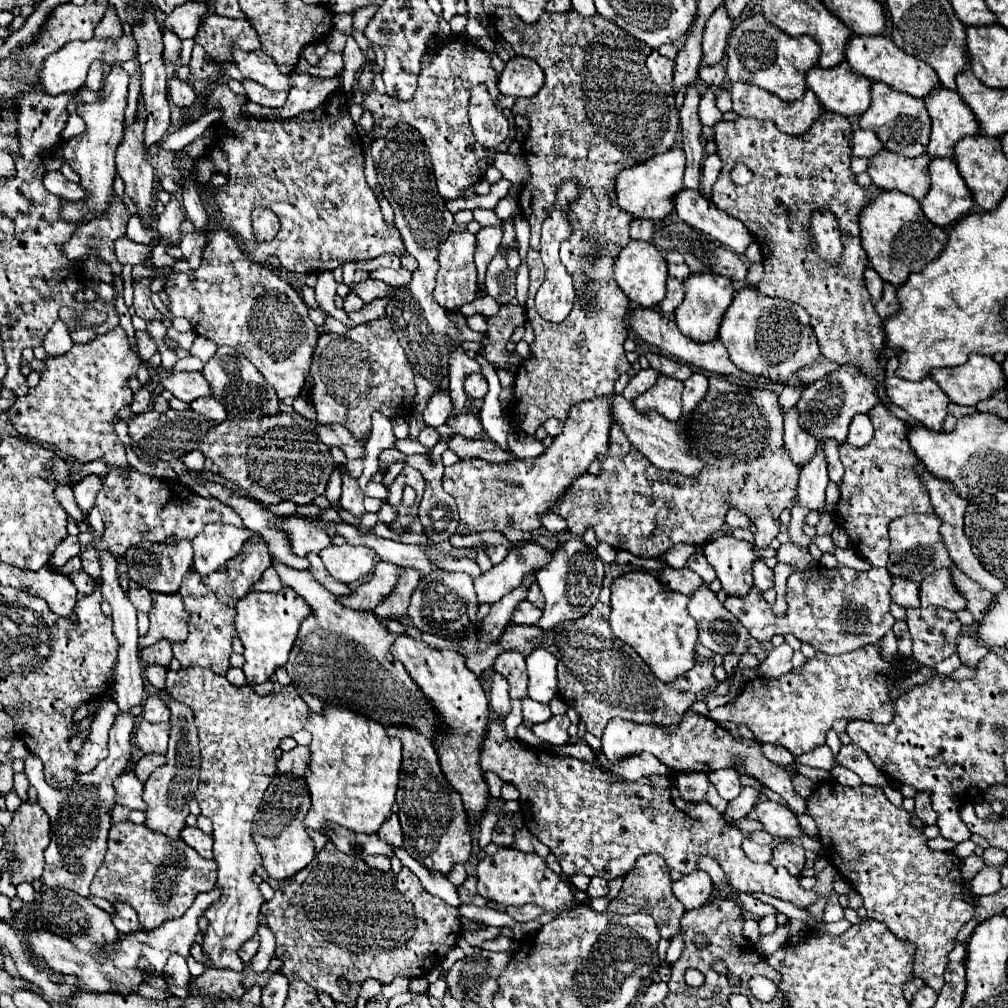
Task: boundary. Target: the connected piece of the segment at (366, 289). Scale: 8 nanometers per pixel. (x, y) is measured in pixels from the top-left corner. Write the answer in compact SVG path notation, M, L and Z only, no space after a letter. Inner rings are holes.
M364 280L359 282L359 284L351 284L351 292L357 294L363 302L371 302L375 298L383 298L387 296L389 292L389 285L387 285L383 280Z

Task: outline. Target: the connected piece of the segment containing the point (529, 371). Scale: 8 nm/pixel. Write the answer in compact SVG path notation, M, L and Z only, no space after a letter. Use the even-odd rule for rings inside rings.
M499 8L493 12L493 26L519 56L529 56L537 60L537 64L545 72L545 84L535 96L531 96L531 106L511 108L513 114L525 116L531 126L523 144L531 178L523 184L519 204L523 210L521 214L531 226L531 242L527 254L531 288L525 312L527 320L535 328L535 342L529 346L531 356L523 360L523 376L515 378L515 400L509 406L509 416L511 420L519 422L525 434L535 436L535 430L547 418L557 416L559 420L565 420L573 404L611 394L615 380L631 368L623 350L623 342L627 338L625 320L629 316L629 298L623 294L613 278L613 264L621 248L625 248L631 240L629 222L633 220L633 216L621 212L613 198L613 186L615 176L623 168L631 168L639 162L671 150L675 134L679 132L679 110L675 108L675 94L671 84L673 62L661 56L655 48L649 48L637 38L631 38L631 34L617 28L615 22L607 22L607 18L603 18L601 14L583 18L581 14L575 14L575 10L567 10L563 14L545 12L541 14L539 22L523 24L523 20L511 14L511 10ZM563 178L579 178L579 198L575 198L575 206L571 206L569 214L573 226L571 278L575 280L577 298L573 302L569 318L565 318L565 322L551 324L537 314L533 298L543 282L543 274L539 274L539 232L547 214L551 214L551 206L555 206L555 190L559 190L559 182L563 182Z

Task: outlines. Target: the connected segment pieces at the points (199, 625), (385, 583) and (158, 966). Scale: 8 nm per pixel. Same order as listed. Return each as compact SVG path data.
M251 538L251 542L245 542L241 552L231 558L227 564L223 564L213 574L201 576L197 572L189 572L187 578L183 578L179 594L183 596L185 610L189 612L189 636L183 642L173 644L173 656L181 662L181 666L201 666L211 668L215 674L225 676L229 668L229 658L233 654L231 642L237 636L235 634L235 604L239 598L251 592L255 582L261 580L263 572L271 566L271 552L265 540Z
M379 560L375 564L375 572L371 574L369 582L361 584L349 596L337 596L337 600L349 608L373 612L379 606L379 602L383 602L387 596L395 592L399 574L401 574L401 566L387 560Z
M209 890L199 894L199 898L195 900L195 906L191 906L181 918L175 920L167 920L163 922L163 926L159 926L153 932L133 932L133 934L121 934L119 942L113 946L113 954L109 954L109 950L99 950L97 956L89 956L85 952L79 952L71 942L67 940L59 940L55 934L47 932L47 930L33 930L29 934L29 952L39 960L39 964L49 966L55 976L53 980L57 980L57 974L73 974L77 978L81 978L81 988L87 992L121 992L121 994L131 994L137 992L139 984L143 982L143 974L137 966L137 960L141 956L145 956L151 964L151 970L155 974L163 972L163 966L167 964L171 954L181 954L181 956L189 956L191 952L191 944L195 942L195 936L199 932L199 916L205 914L205 910L209 906L213 906L221 896L221 890Z

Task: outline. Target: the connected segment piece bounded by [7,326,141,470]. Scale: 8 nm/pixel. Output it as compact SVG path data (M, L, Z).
M117 326L87 344L73 344L63 356L49 356L43 362L45 370L41 372L39 384L27 396L19 396L7 410L15 430L21 436L53 444L79 462L103 458L109 468L119 466L127 470L125 448L111 420L123 406L131 404L133 392L127 382L137 374L141 360L131 350L125 330Z

